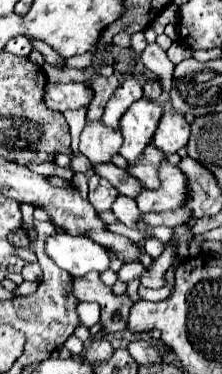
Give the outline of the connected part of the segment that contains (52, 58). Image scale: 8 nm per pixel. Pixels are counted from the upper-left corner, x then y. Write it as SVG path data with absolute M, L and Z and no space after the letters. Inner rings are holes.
M31 40L31 44L33 49L39 51L44 59L45 62L57 67L65 66L65 60L57 54L48 44L45 44L43 41L35 41Z

